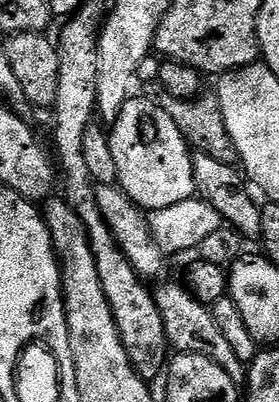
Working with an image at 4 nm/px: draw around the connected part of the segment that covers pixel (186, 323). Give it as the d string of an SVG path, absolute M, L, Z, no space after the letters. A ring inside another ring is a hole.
M181 283L161 285L155 289L155 296L161 318L165 324L165 334L170 346L177 353L194 353L195 355L211 357L215 363L219 363L219 367L223 367L223 371L227 371L227 375L231 375L233 381L241 383L246 380L246 366L237 358L235 351L231 351L227 339L223 339L223 331L219 331L210 306L198 302Z

